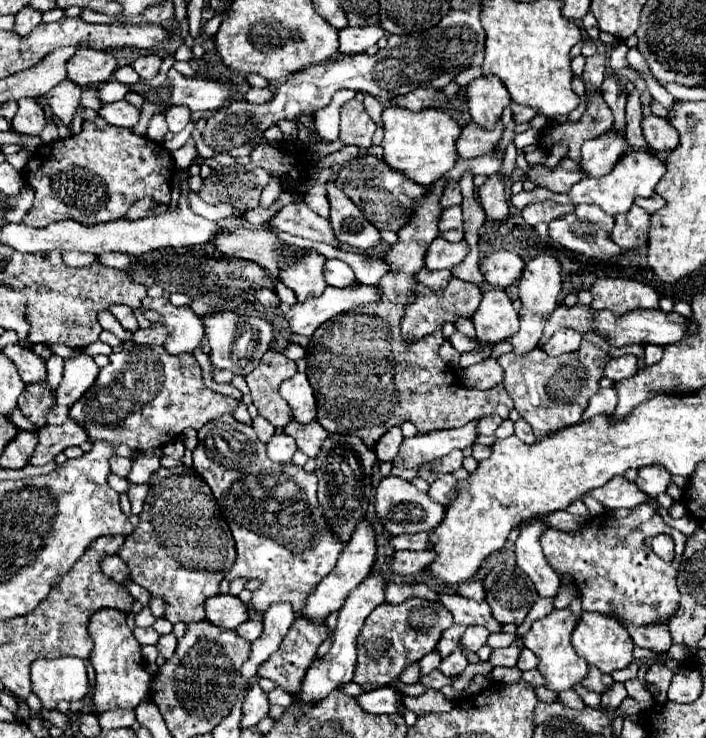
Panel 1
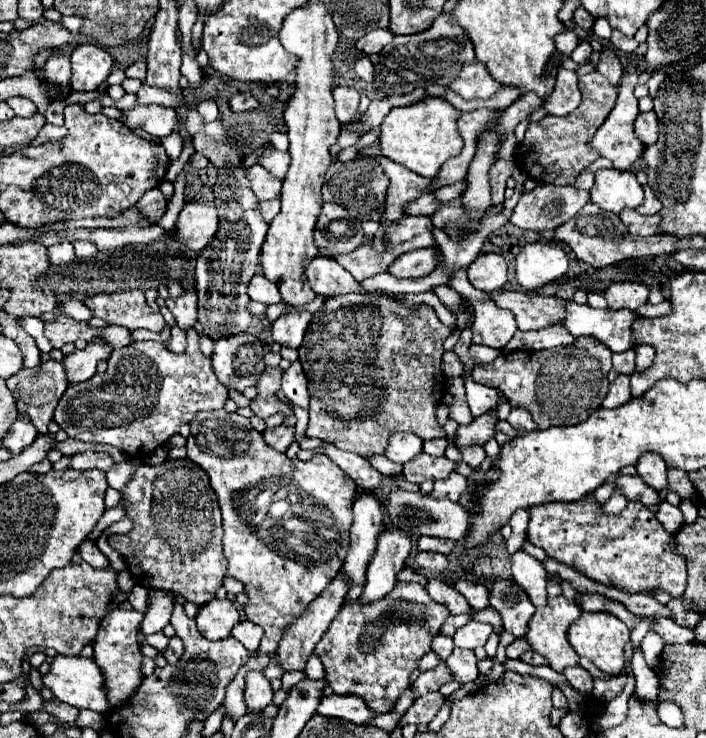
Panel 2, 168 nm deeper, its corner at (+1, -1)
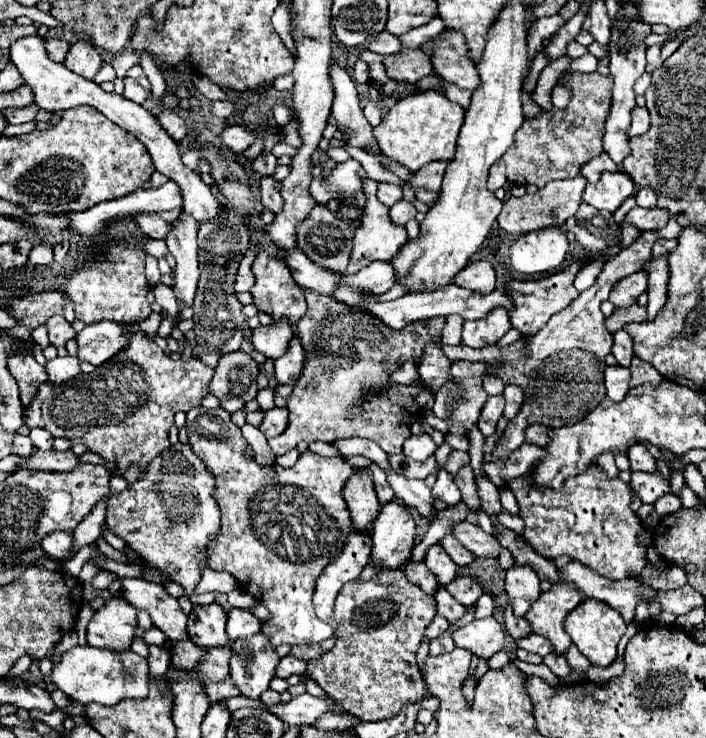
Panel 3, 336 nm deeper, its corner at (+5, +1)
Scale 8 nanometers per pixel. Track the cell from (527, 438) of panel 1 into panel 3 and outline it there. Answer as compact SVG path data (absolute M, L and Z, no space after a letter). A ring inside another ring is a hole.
M506 387L504 389L504 399L506 399L506 407L504 407L504 417L508 421L512 421L516 417L516 413L520 411L520 405L524 403L524 393L520 387Z

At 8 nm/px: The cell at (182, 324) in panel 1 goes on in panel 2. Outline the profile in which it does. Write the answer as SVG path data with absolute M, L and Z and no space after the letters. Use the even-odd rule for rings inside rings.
M180 279L180 285L186 287L184 295L180 297L168 297L166 307L172 311L176 323L186 331L196 323L196 289L194 289L194 279Z

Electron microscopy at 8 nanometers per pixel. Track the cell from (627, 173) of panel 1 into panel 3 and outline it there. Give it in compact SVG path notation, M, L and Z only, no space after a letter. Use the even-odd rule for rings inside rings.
M616 171L616 173L602 173L598 183L586 185L582 197L584 203L614 213L630 195L634 195L632 179L626 173Z

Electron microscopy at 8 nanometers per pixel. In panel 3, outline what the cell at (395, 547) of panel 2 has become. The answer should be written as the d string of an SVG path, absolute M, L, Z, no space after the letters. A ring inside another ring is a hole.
M392 499L390 503L386 503L382 507L380 515L372 523L372 555L370 555L370 561L374 565L378 565L380 571L402 569L402 565L406 565L410 559L410 553L414 547L414 537L416 537L416 529L414 529L412 515L402 507L400 499Z

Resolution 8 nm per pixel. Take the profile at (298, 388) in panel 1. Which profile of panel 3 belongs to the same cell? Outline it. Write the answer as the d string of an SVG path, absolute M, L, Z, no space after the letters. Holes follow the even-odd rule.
M294 337L290 341L288 351L276 359L274 369L276 369L276 379L286 385L286 383L294 383L298 379L298 375L302 373L302 365L304 365L304 351L300 345L300 339Z

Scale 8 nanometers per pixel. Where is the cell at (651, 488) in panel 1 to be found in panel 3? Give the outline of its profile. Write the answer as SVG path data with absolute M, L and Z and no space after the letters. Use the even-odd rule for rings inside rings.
M634 445L634 449L628 451L628 459L632 465L632 471L648 471L654 473L656 467L656 459L650 455L646 445Z

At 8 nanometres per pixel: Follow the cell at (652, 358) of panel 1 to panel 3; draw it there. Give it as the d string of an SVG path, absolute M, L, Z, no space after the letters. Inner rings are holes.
M632 357L630 371L632 371L630 387L638 387L638 385L644 385L644 383L658 385L664 379L664 377L660 377L660 373L656 373L656 369L652 365L648 365L646 361L642 361L638 357Z

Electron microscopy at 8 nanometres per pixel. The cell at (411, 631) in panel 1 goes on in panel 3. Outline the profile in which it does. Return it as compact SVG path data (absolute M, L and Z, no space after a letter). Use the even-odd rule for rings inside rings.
M400 569L394 573L378 573L370 581L354 579L336 597L334 605L336 619L336 645L322 653L318 659L308 661L306 673L316 679L316 683L336 699L336 703L362 721L382 721L394 717L400 705L408 701L418 701L424 697L422 673L416 665L416 651L424 639L428 623L434 619L434 597L428 597L422 589L408 581L406 573Z

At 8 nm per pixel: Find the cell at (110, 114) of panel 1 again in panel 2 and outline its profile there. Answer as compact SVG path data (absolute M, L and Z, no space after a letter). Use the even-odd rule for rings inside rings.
M136 105L130 111L124 111L124 117L126 117L126 121L124 121L126 127L140 127L152 137L166 137L166 135L182 131L178 111L172 107Z

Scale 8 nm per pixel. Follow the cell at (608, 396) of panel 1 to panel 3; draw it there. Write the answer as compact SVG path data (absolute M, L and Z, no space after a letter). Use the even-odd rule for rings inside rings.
M606 367L604 373L606 379L606 397L612 401L622 401L628 393L628 381L630 381L630 369L626 367Z

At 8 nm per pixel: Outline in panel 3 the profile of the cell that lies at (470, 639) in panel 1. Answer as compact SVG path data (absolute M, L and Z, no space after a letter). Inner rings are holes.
M486 617L486 619L474 619L468 625L460 627L458 631L452 633L452 639L456 647L464 647L474 655L488 659L504 649L506 635L502 625L494 617Z

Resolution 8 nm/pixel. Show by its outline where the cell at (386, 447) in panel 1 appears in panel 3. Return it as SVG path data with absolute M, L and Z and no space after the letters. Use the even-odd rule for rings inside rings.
M410 435L406 441L404 441L404 455L408 455L408 457L412 457L412 459L416 459L416 461L424 461L424 459L428 459L430 455L434 455L434 451L436 451L438 447L434 445L434 441L432 441L432 437L430 435Z

